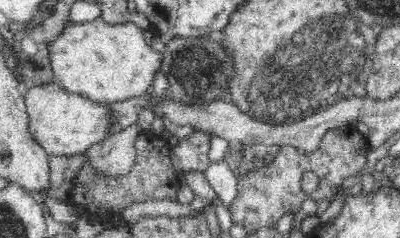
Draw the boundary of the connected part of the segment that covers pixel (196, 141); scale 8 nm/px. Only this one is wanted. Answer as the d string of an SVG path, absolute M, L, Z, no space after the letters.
M196 130L182 140L179 148L172 149L169 160L173 161L173 167L175 167L177 174L180 175L187 171L207 170L207 167L211 162L209 160L209 156L207 155L209 148L211 148L211 143L209 143L209 140L211 140L210 133L204 130Z

